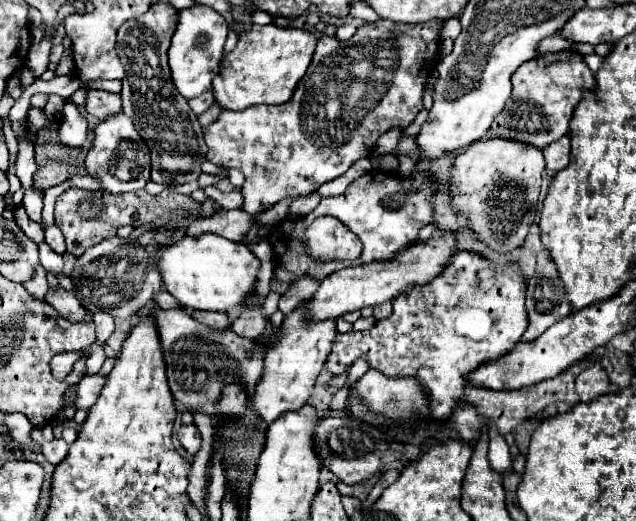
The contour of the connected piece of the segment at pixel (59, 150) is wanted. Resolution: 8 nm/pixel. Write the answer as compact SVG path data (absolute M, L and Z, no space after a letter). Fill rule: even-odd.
M48 124L44 130L36 136L36 176L34 186L36 188L52 188L56 184L62 184L74 174L86 174L84 158L86 148L66 148L60 144L56 134L56 124ZM68 176L68 178L66 178Z

